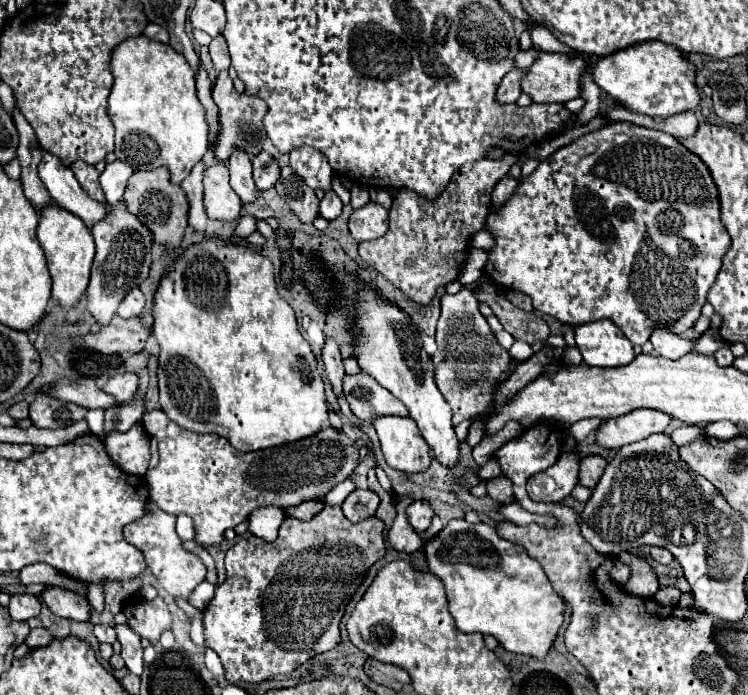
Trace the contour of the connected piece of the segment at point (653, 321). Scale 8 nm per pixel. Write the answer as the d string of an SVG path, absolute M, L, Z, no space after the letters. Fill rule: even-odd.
M610 122L600 130L576 138L568 146L562 146L558 148L558 152L544 158L528 178L522 178L518 182L516 192L510 196L506 204L502 204L500 210L494 210L494 206L490 206L484 228L494 236L494 246L488 250L488 260L484 266L486 278L492 278L494 284L504 286L508 290L520 290L528 294L536 312L550 314L552 318L558 318L564 324L580 326L600 318L612 320L632 344L640 346L650 338L650 334L656 328L664 328L680 336L694 326L706 302L708 288L714 284L716 272L720 272L720 260L730 244L728 232L724 232L724 226L720 222L720 202L716 198L716 186L712 184L708 168L704 168L704 162L700 162L696 154L688 152L674 136L630 122Z

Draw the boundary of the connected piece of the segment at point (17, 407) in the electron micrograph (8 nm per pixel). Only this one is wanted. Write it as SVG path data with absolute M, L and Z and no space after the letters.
M16 402L6 410L14 420L22 420L28 418L28 402Z

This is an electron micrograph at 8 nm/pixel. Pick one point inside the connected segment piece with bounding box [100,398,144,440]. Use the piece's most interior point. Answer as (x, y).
(123, 418)

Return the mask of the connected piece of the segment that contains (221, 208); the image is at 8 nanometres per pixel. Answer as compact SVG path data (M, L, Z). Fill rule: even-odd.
M212 164L204 170L204 206L212 220L232 222L240 216L240 198L228 182L228 166Z

